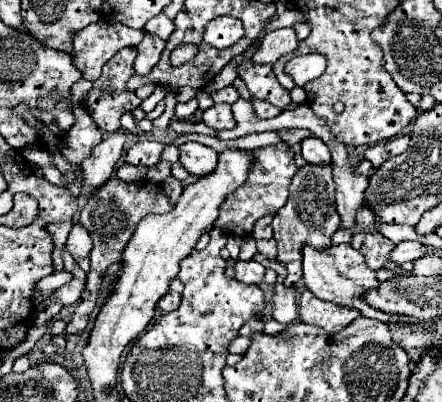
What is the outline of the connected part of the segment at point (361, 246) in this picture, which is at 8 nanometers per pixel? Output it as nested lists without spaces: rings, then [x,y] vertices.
[[[357,232],[351,240],[351,246],[365,256],[365,262],[371,270],[383,268],[383,264],[389,262],[389,252],[395,248],[395,244],[383,238],[379,232]]]

